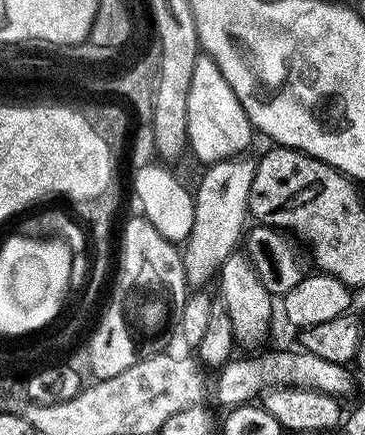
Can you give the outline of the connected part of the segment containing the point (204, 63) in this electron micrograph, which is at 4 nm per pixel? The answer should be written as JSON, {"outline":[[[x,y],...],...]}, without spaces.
{"outline":[[[207,56],[198,58],[195,72],[191,72],[191,92],[187,96],[187,136],[188,149],[191,154],[193,150],[201,164],[222,162],[244,155],[255,137],[254,128],[239,96],[231,92],[231,84],[227,84],[223,72]]]}

